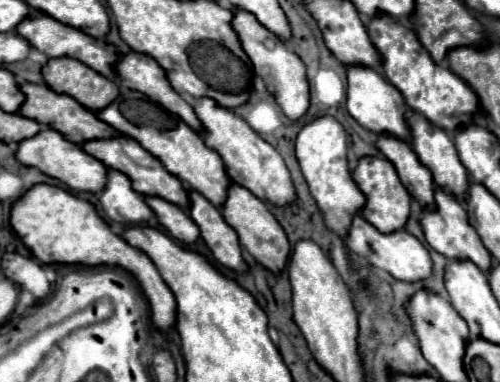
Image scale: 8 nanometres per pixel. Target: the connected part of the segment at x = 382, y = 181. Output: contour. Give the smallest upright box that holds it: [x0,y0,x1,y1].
[351,157,409,233]

